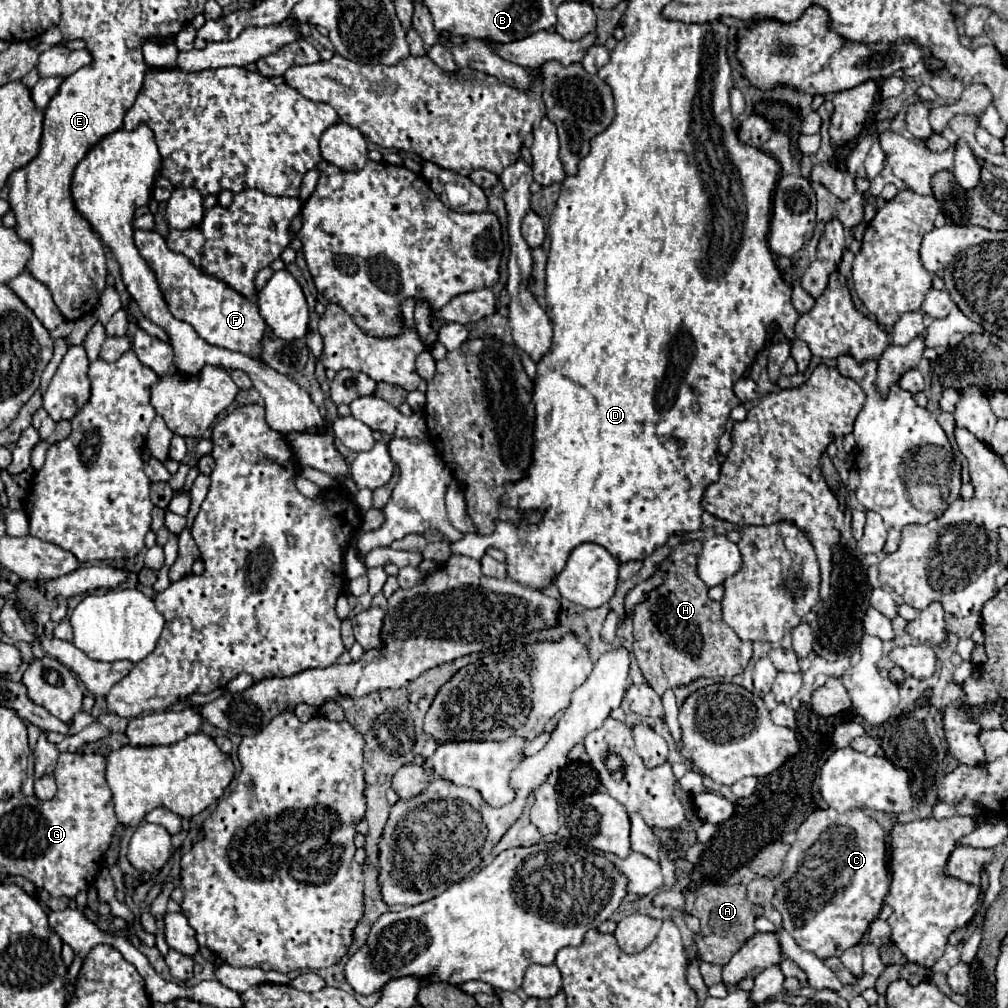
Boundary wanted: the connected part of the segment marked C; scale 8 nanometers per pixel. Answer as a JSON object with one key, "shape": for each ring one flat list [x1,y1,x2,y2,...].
{"shape":[[816,809,798,827,796,841,786,855,782,873,774,879,774,887,776,895,772,905,782,913,782,927,796,939,796,943,822,961,840,957,844,951,862,941,870,923,878,919,884,897,888,895,890,873,882,827,860,809,852,809,848,813,838,813,836,809]]}

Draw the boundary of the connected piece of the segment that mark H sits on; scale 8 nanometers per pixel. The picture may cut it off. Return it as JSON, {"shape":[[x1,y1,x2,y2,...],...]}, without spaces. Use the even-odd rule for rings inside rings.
{"shape":[[686,541,674,547,674,551,656,567,656,571,664,573,664,583,656,587,654,591,644,595,644,601,640,601,634,607,634,655,636,661,648,681,648,685,662,697,664,691,676,689,676,687,686,687,688,683,706,677,706,679,716,679,716,677,736,677,740,675,750,657,752,657,752,643,742,641,728,625,722,621,722,611,720,603,708,599,708,587,698,579,696,575,696,557,702,551,702,543,696,541]]}

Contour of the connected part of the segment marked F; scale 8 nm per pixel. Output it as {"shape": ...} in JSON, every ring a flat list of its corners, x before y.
{"shape":[[138,229,134,233,134,241,140,255,154,271,164,299,168,303,168,309,176,319,192,325,196,333,210,345,252,355,252,359,260,359,256,351,260,351,260,339,264,339,266,321,258,313,258,305,254,301,248,303,246,297,230,289,226,283,196,269,184,255,170,251,166,247,166,241,156,231]]}

